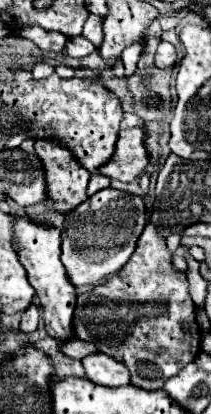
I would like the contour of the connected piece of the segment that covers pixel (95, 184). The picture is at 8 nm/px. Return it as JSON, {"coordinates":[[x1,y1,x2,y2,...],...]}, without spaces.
{"coordinates":[[93,174,93,176,91,176,91,180,89,180,89,188,87,188,87,194,89,194,89,196,93,196,95,192,99,192,99,190,103,190,103,188,109,188,109,184,111,184,111,180,109,180,107,176,101,176,101,174]]}

